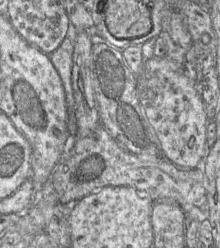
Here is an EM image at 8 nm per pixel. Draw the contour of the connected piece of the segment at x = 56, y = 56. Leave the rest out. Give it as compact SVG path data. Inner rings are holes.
M66 36L59 47L49 54L49 58L62 81L67 110L67 129L71 137L75 137L77 132L75 99L72 87L73 52L74 42L70 40L68 36Z

